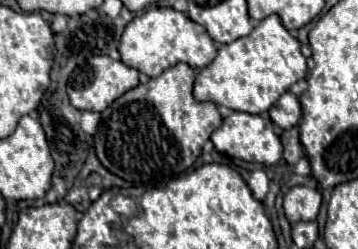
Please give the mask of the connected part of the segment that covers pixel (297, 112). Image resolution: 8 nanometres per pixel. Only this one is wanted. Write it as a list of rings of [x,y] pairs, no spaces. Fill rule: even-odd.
[[[292,92],[282,94],[280,100],[270,108],[270,120],[274,120],[274,124],[284,130],[296,126],[300,116],[302,116],[302,108],[300,108],[298,96]]]

